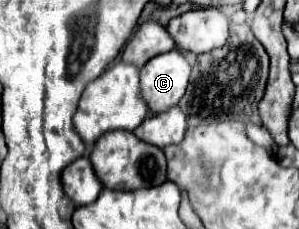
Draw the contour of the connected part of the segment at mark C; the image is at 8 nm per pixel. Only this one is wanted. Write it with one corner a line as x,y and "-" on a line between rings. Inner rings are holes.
170,50
148,60
140,70
140,94
152,114
166,112
184,96
190,64
180,50

